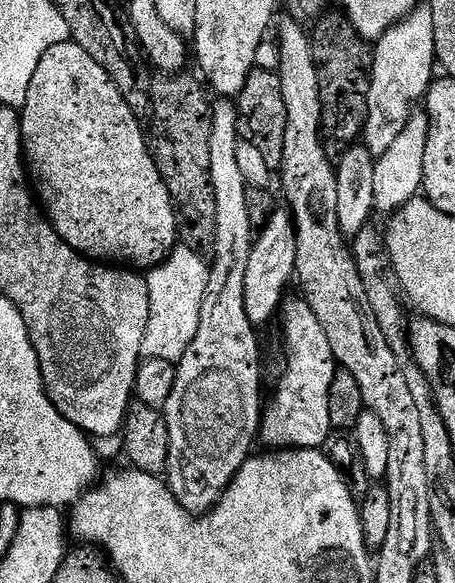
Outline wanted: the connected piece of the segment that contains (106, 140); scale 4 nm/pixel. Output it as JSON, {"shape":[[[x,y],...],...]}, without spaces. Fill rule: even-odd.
{"shape":[[[70,41],[51,45],[51,49],[47,49],[43,53],[43,57],[31,77],[31,85],[27,89],[27,101],[19,108],[19,114],[21,117],[21,148],[25,150],[27,171],[31,176],[32,186],[39,196],[40,206],[47,212],[47,218],[59,233],[59,237],[63,237],[63,241],[67,241],[67,245],[71,245],[71,249],[75,249],[87,259],[104,261],[109,265],[124,265],[129,269],[158,267],[179,243],[177,213],[173,210],[173,198],[169,196],[165,178],[161,176],[155,165],[146,132],[145,135],[141,132],[142,120],[127,105],[127,101],[123,101],[119,89],[115,89],[111,77],[107,77],[107,73],[103,69],[103,65],[99,65],[99,61],[95,61],[95,57],[91,57],[91,53],[87,53],[87,49],[83,49],[78,43]]]}

